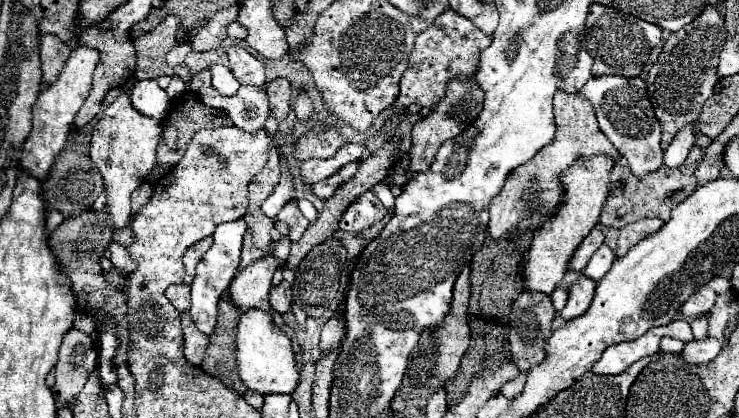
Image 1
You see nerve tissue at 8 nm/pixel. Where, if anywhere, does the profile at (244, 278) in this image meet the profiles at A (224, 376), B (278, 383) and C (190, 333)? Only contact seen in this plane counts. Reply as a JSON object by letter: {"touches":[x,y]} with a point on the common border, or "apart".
{"A":{"touches":[231,301]},"B":{"touches":[258,308]},"C":"apart"}

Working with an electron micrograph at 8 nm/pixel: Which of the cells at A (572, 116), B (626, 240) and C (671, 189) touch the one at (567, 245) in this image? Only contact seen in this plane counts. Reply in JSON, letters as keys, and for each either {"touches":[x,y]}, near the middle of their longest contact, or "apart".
{"A":{"touches":[563,183]},"B":"apart","C":{"touches":[604,203]}}

